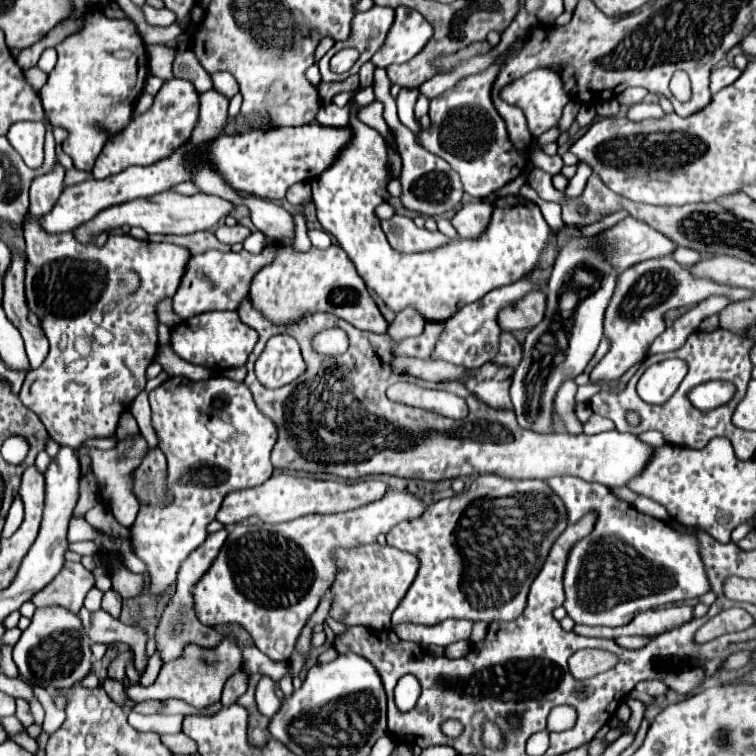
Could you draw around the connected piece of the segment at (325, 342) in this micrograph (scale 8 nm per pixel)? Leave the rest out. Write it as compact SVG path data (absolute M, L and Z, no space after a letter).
M325 330L321 334L315 336L313 340L315 344L315 350L321 352L321 354L329 354L329 356L335 356L335 354L343 354L347 350L347 336L345 332L341 330Z

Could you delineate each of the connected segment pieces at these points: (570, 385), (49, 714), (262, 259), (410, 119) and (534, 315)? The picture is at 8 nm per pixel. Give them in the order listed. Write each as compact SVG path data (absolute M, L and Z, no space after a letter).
M567 380L567 382L559 388L557 398L555 398L555 414L563 420L567 432L571 432L571 434L581 434L581 432L583 432L583 426L581 426L581 422L577 420L575 410L573 410L575 392L577 392L577 384L575 384L573 380Z
M45 708L45 720L43 720L43 732L51 734L57 730L57 726L61 726L65 720L65 712L57 710L57 708Z
M267 246L261 254L253 256L247 250L241 252L219 252L209 250L205 254L193 256L187 264L185 276L177 294L173 296L173 309L183 320L207 312L207 310L237 310L243 298L249 294L249 284L253 274L267 266L277 256L277 246Z
M401 88L399 94L397 94L397 114L399 114L399 120L405 126L409 126L413 132L417 132L417 128L419 128L419 124L415 120L415 114L413 114L417 96L419 96L417 88Z
M533 290L533 294L525 294L521 302L515 302L513 306L505 306L501 310L497 322L501 322L501 330L523 330L533 328L543 320L545 314L545 292Z

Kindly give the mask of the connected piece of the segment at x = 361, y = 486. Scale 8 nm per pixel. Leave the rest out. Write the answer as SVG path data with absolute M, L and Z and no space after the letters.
M275 472L261 486L227 494L221 504L221 510L217 512L217 520L223 526L229 526L229 524L237 524L249 516L259 516L267 524L279 524L279 522L295 520L305 514L335 514L335 512L353 510L353 508L359 508L373 500L383 498L385 492L387 492L387 484L379 482L379 480L363 480L363 482L347 484L347 482L333 482L333 480L297 478L287 472Z

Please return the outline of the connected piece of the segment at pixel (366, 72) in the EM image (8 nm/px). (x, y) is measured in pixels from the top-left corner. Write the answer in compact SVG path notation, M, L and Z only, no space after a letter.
M367 62L367 64L361 66L361 70L359 70L361 82L359 82L359 88L357 88L357 90L363 90L363 88L367 88L367 86L373 84L373 68L375 68L375 66L373 66L371 62Z

